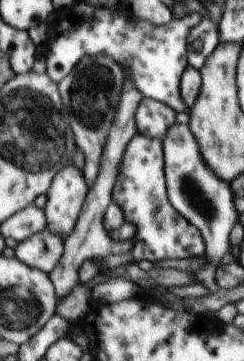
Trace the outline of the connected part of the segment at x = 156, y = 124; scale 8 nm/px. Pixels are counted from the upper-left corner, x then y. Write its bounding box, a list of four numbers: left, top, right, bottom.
[135,97,177,142]

